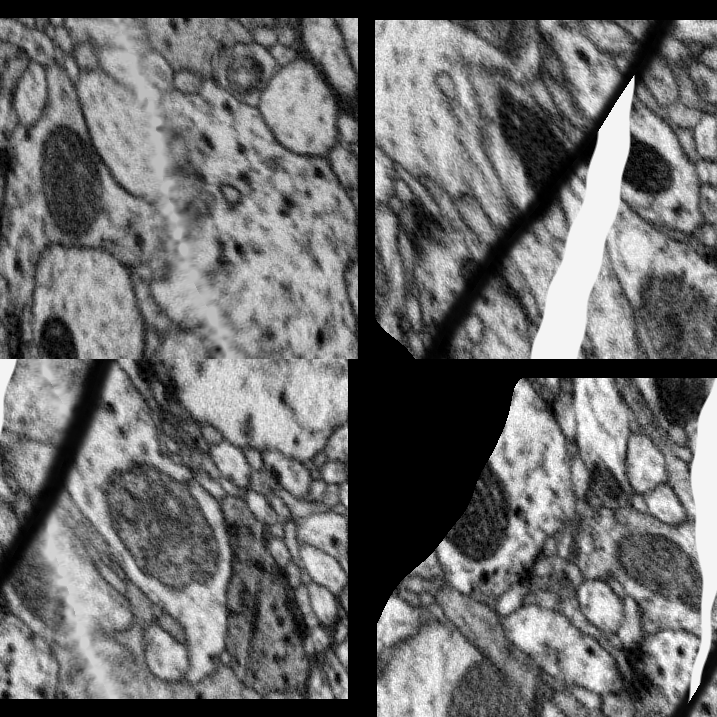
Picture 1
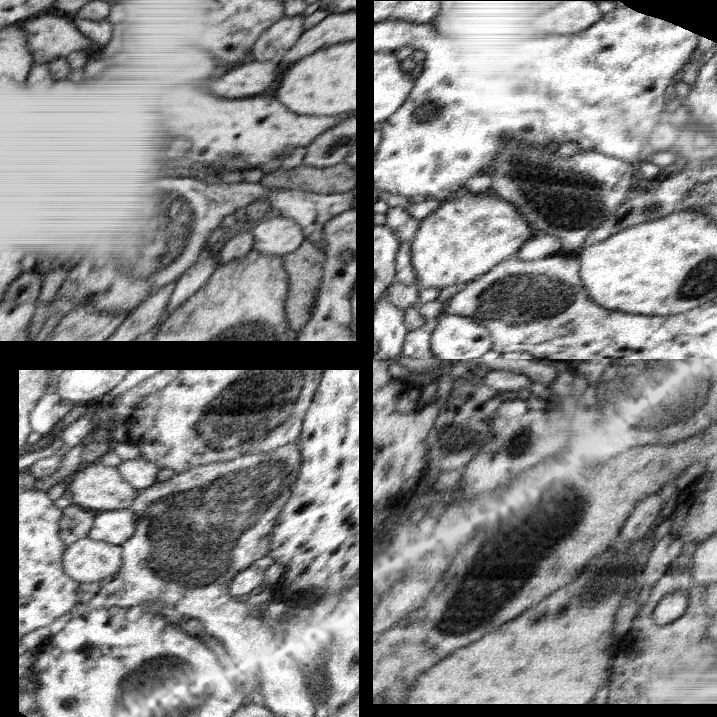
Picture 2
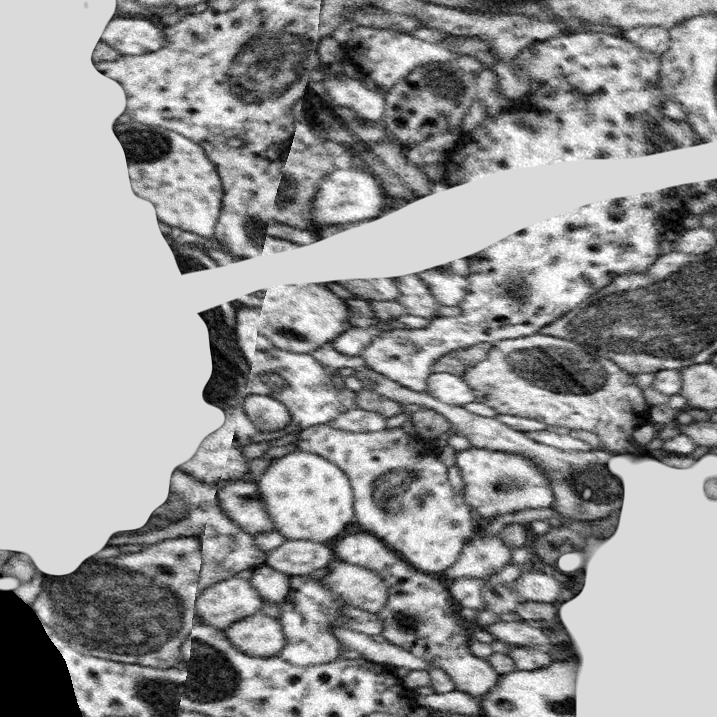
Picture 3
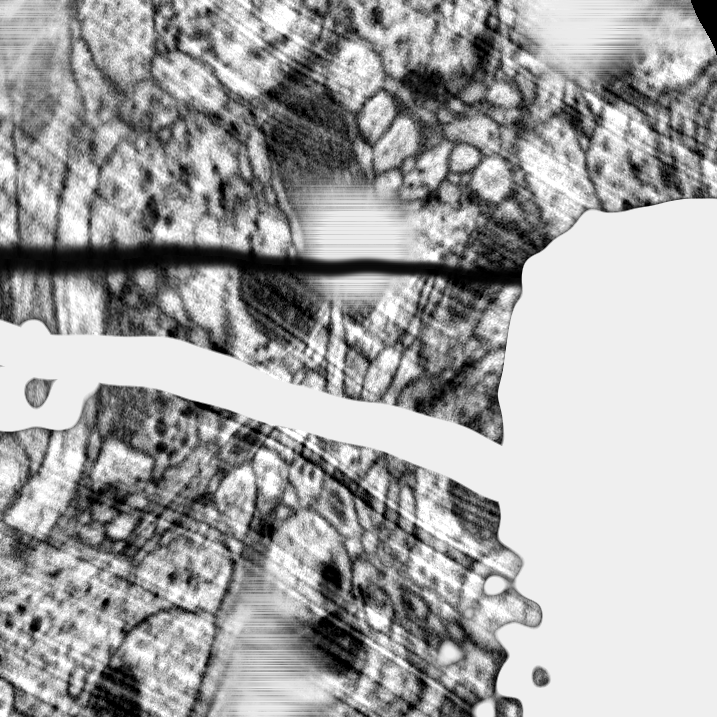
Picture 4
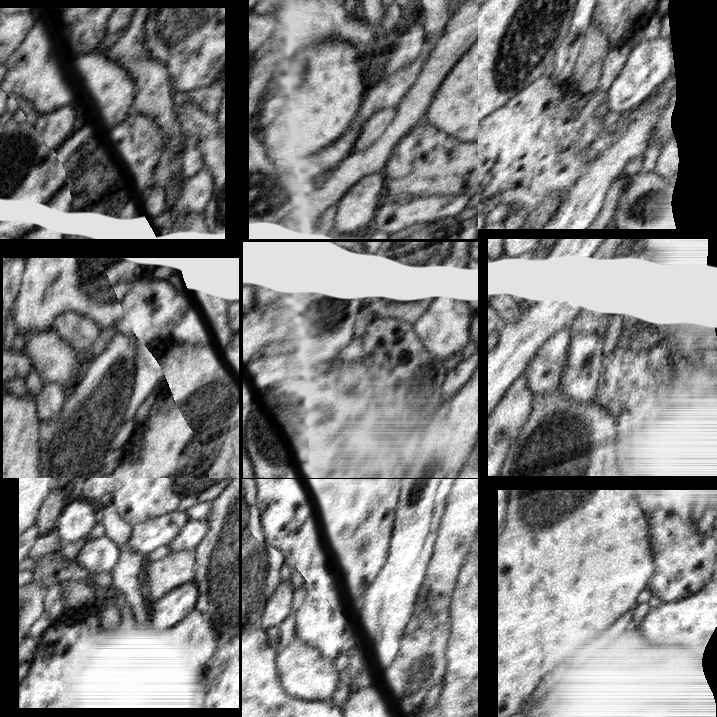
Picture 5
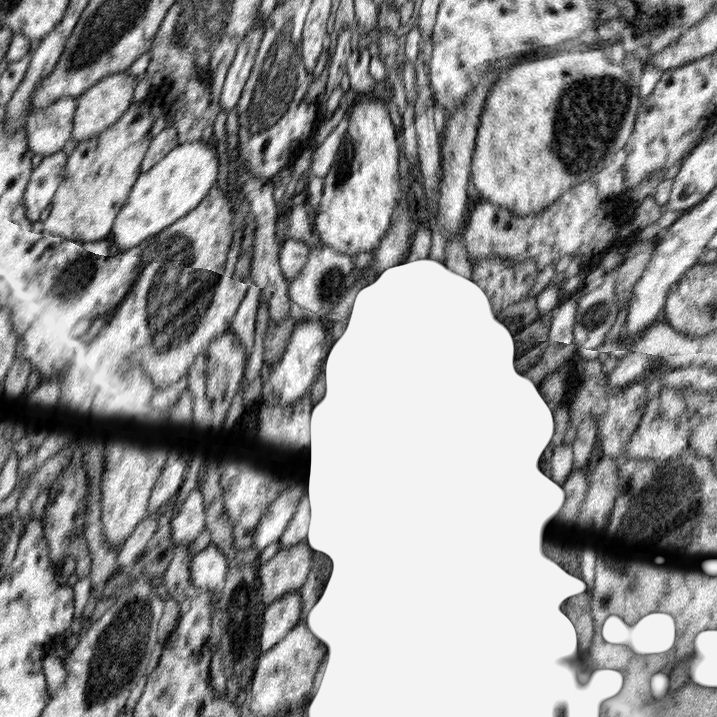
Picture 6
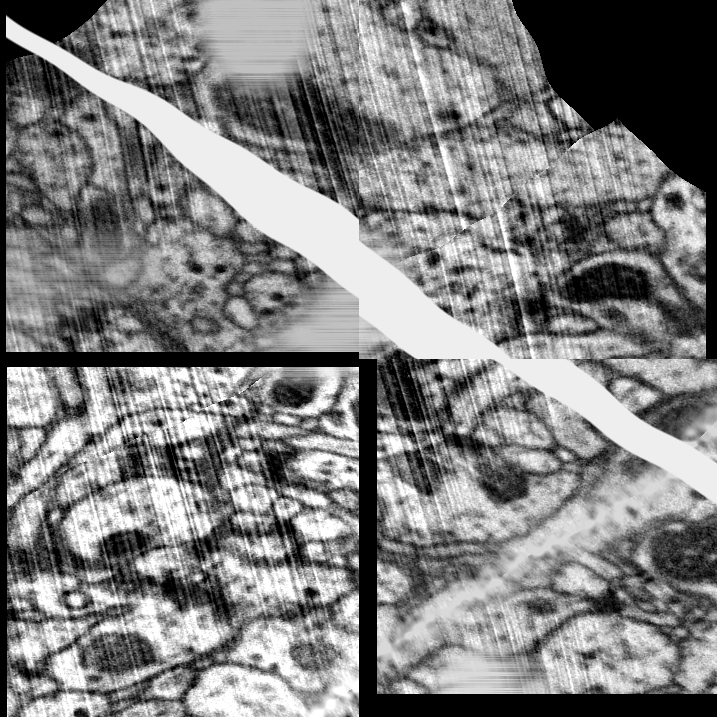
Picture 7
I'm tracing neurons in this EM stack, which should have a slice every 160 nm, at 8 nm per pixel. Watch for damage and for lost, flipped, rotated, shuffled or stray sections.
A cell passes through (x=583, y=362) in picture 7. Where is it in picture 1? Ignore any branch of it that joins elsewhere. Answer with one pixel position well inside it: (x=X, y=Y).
(x=36, y=468)

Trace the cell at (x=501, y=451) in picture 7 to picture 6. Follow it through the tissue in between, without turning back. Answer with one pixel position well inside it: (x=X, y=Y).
(x=277, y=520)

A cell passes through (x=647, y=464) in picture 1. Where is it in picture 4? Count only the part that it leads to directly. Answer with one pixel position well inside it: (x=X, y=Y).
(x=355, y=75)

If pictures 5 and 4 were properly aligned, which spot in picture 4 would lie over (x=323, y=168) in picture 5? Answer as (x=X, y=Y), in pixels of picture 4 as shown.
(x=280, y=522)

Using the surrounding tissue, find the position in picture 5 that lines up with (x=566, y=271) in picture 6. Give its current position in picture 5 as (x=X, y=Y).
(x=490, y=174)

